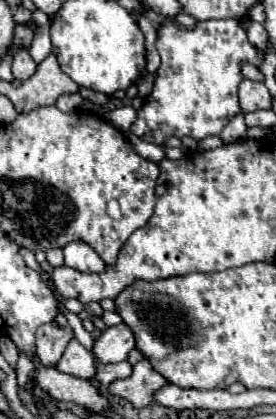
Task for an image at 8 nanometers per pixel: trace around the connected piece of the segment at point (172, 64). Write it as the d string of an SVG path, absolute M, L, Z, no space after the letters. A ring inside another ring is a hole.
M205 20L197 22L193 30L163 24L159 28L157 50L161 54L161 68L157 70L153 92L143 106L147 134L143 136L139 118L131 126L131 132L141 140L145 138L159 146L163 146L171 136L203 140L207 136L221 134L229 118L241 112L237 100L237 86L243 80L239 64L247 60L257 66L257 48L247 42L239 20Z

